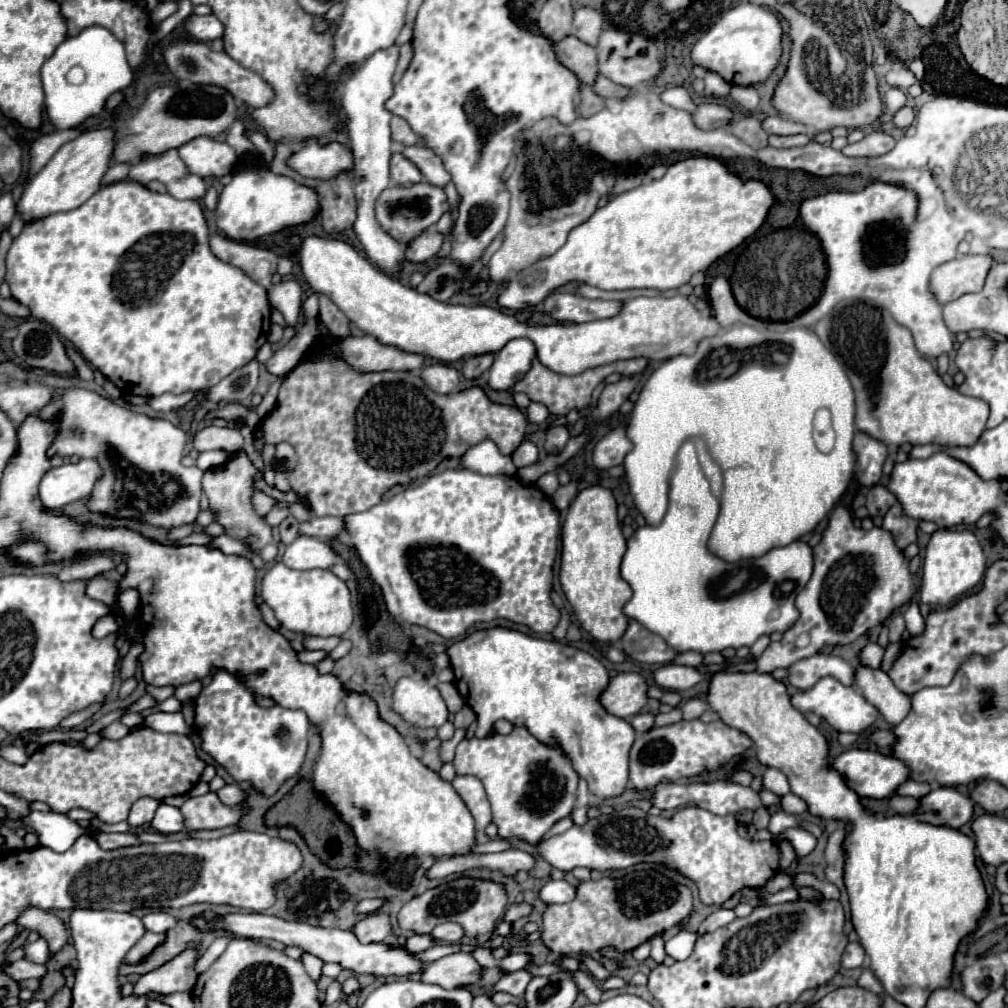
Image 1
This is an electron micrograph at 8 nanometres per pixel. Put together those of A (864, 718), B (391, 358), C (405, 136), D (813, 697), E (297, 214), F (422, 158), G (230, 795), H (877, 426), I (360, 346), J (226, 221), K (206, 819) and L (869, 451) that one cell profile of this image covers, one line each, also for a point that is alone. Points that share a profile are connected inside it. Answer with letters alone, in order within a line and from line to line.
A D
B I
C
E J
F
G
H
K
L

